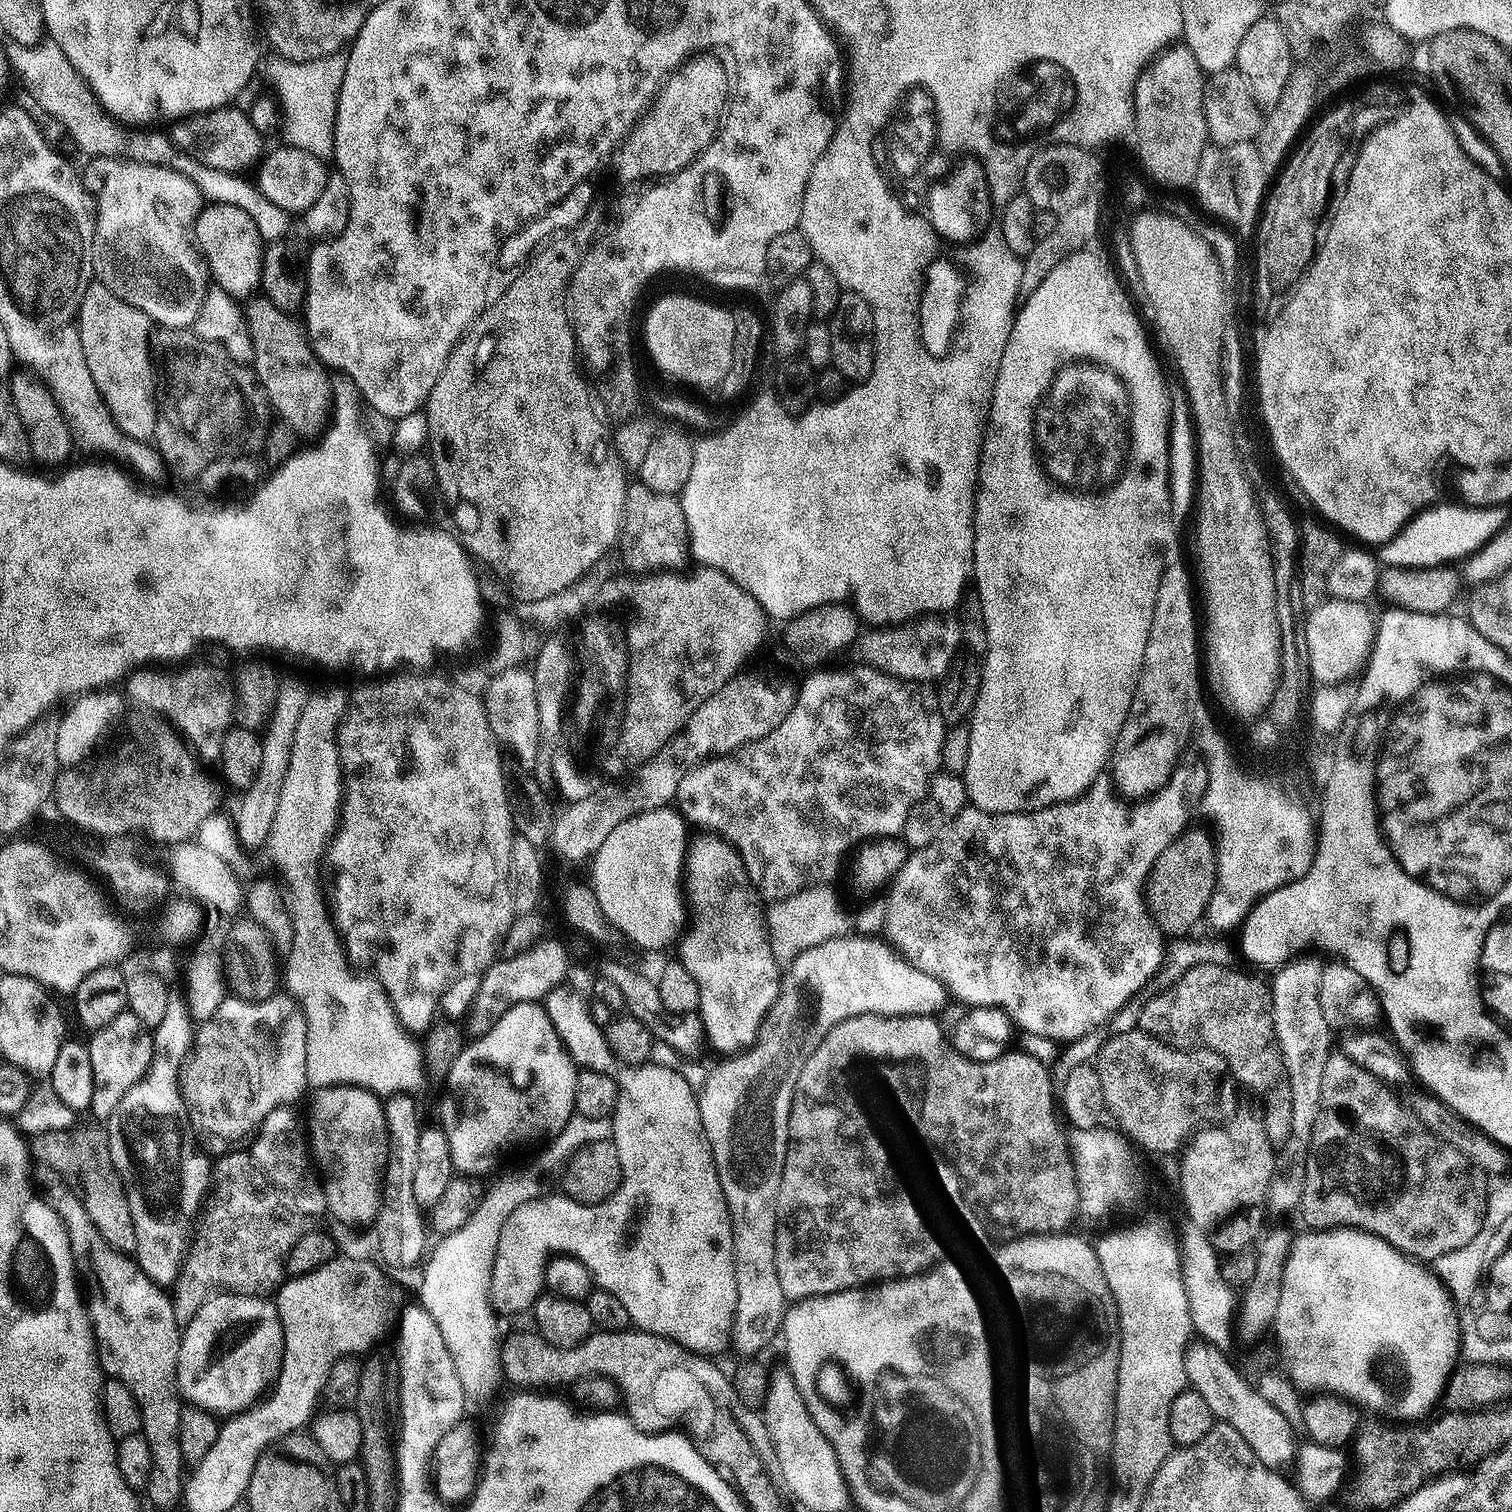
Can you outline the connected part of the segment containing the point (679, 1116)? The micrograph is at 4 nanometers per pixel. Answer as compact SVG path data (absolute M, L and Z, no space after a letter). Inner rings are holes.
M645 1062L643 1064L633 1064L631 1066L624 1066L619 1069L620 1073L615 1073L614 1079L616 1081L616 1109L612 1113L610 1119L612 1122L612 1135L610 1137L610 1143L612 1147L616 1151L616 1158L618 1163L620 1163L620 1183L616 1185L616 1189L613 1190L611 1196L606 1197L605 1200L599 1200L597 1204L581 1204L579 1200L570 1200L567 1198L559 1198L560 1200L544 1200L545 1198L533 1198L525 1202L525 1204L516 1205L516 1209L511 1212L510 1215L506 1218L504 1225L500 1227L500 1233L498 1234L498 1240L496 1242L496 1257L492 1260L492 1276L490 1279L490 1303L495 1309L497 1313L503 1314L503 1312L520 1312L523 1310L531 1309L532 1303L536 1300L536 1297L541 1295L542 1292L542 1277L544 1274L544 1266L546 1261L553 1254L559 1254L561 1256L572 1256L573 1259L578 1261L585 1267L586 1271L589 1275L592 1276L592 1283L595 1285L599 1291L608 1292L614 1298L618 1300L620 1305L622 1306L622 1310L626 1310L626 1314L628 1315L629 1321L639 1331L649 1332L650 1334L654 1334L655 1336L661 1336L662 1338L666 1338L667 1340L672 1340L676 1344L682 1345L684 1348L687 1348L689 1352L701 1357L701 1358L709 1358L708 1356L712 1356L715 1352L720 1352L724 1348L726 1348L726 1337L730 1332L730 1313L734 1307L733 1301L730 1297L734 1292L734 1285L732 1283L732 1278L727 1267L724 1268L720 1265L720 1252L716 1249L716 1235L719 1234L720 1228L722 1232L722 1201L718 1195L718 1189L716 1186L716 1182L714 1179L714 1173L712 1170L712 1162L708 1155L707 1147L704 1143L704 1138L700 1130L700 1116L697 1114L697 1106L696 1102L698 1099L697 1093L694 1091L694 1088L691 1088L688 1085L688 1080L683 1075L685 1074L683 1071L675 1071L670 1068L666 1068L664 1066L658 1066L657 1064L653 1064L651 1062Z

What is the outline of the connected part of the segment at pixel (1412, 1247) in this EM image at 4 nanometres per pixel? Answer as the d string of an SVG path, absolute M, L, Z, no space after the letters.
M1333 1050L1328 1053L1326 1074L1322 1076L1320 1113L1316 1119L1316 1131L1313 1132L1310 1141L1310 1151L1306 1156L1302 1212L1308 1215L1308 1220L1312 1223L1309 1225L1313 1229L1338 1228L1341 1226L1362 1228L1365 1232L1373 1232L1375 1236L1381 1236L1383 1240L1388 1240L1395 1248L1399 1248L1401 1252L1406 1252L1413 1258L1419 1258L1424 1262L1435 1262L1450 1250L1458 1250L1458 1246L1466 1246L1466 1242L1470 1242L1470 1238L1474 1238L1474 1234L1478 1234L1488 1209L1489 1177L1477 1164L1473 1164L1471 1158L1462 1150L1456 1148L1449 1140L1444 1140L1436 1131L1432 1131L1416 1112L1415 1114L1412 1113L1387 1087L1391 1088L1381 1077L1374 1075L1356 1063L1347 1051Z

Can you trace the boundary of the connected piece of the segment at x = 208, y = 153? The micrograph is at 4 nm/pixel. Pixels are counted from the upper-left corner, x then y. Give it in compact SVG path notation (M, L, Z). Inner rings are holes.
M236 106L217 108L215 112L206 112L183 122L173 123L171 128L171 141L179 151L188 153L192 159L222 174L240 172L248 167L251 169L262 156L261 135L253 127L249 117L243 111L240 113Z

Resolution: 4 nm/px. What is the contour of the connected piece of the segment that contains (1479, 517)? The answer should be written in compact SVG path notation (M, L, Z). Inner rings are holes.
M1460 502L1433 505L1417 513L1395 539L1379 547L1379 561L1387 567L1422 568L1465 559L1509 523L1508 510L1507 505L1486 508Z

